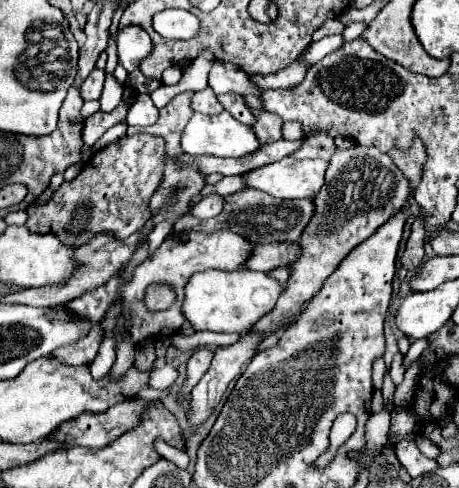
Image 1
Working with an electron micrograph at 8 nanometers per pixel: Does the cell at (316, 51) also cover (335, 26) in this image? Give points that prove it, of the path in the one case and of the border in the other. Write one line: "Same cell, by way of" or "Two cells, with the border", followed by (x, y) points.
Two cells, with the border (313, 41), (324, 39), (326, 36), (342, 34)

